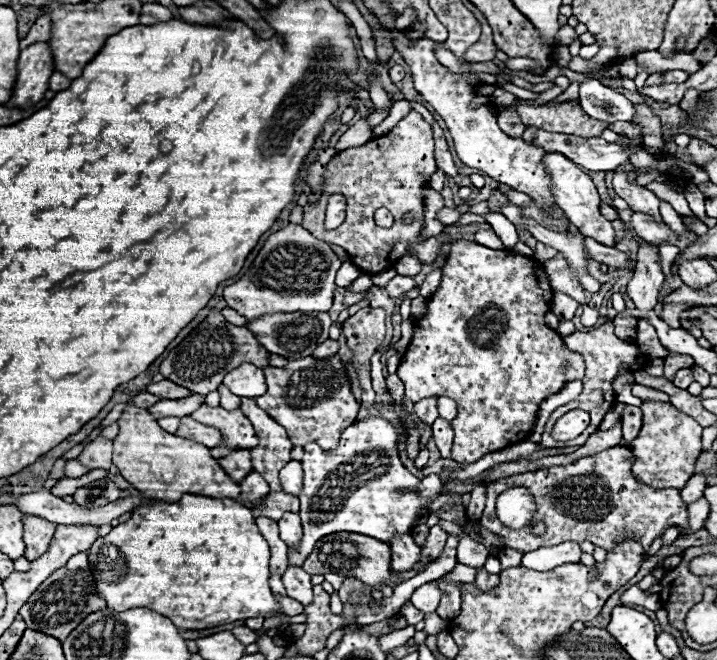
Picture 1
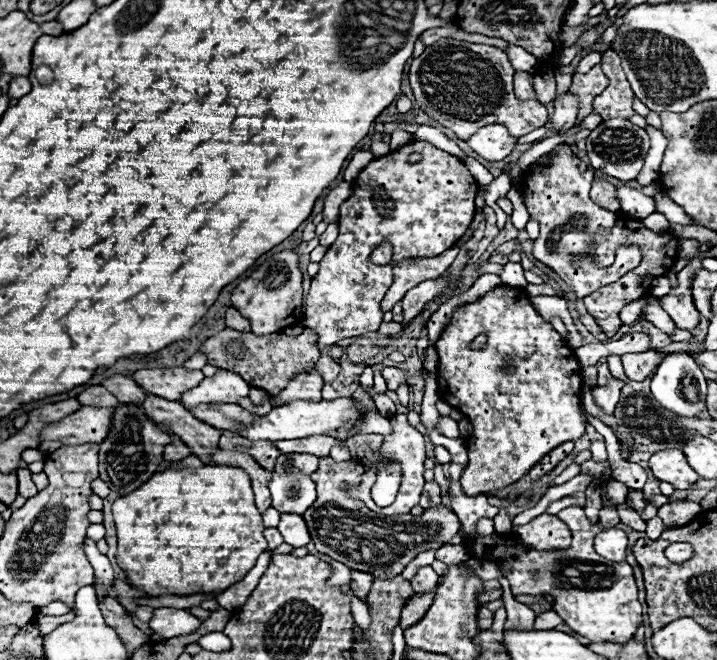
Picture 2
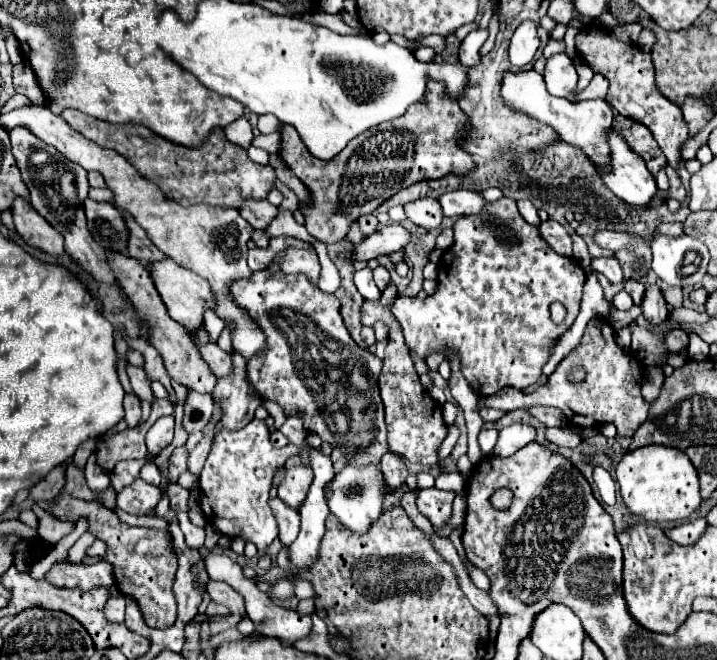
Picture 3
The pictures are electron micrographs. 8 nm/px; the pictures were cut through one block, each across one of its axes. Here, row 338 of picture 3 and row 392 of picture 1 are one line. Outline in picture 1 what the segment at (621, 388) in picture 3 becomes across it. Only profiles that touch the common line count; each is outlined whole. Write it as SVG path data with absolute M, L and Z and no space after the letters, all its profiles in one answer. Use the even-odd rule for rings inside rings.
M606 322L606 324L598 326L598 328L592 328L590 332L574 332L574 334L570 334L570 336L564 336L564 344L566 344L570 350L576 350L578 354L582 354L582 358L584 358L584 362L586 362L584 390L582 390L582 394L580 394L576 400L564 404L564 406L560 406L560 408L556 408L556 410L552 412L552 416L550 416L548 422L546 422L544 434L542 434L542 442L540 442L542 448L584 446L586 440L590 438L590 434L594 434L594 432L598 430L598 426L600 426L602 418L606 416L606 412L608 412L610 408L614 408L614 402L616 402L614 398L616 398L616 394L614 394L614 390L612 390L612 382L614 382L624 370L630 370L630 372L642 370L642 368L644 368L644 362L646 362L646 360L644 360L644 352L640 352L640 348L638 348L636 344L626 342L626 340L620 340L620 338L614 334L614 324L612 324L612 322ZM576 408L586 410L586 412L590 414L590 418L592 418L592 422L588 424L588 428L584 430L584 434L580 434L580 436L574 438L572 442L558 442L558 440L554 440L550 434L552 434L552 426L556 424L556 418L560 418L560 416L566 414L568 410L576 410Z

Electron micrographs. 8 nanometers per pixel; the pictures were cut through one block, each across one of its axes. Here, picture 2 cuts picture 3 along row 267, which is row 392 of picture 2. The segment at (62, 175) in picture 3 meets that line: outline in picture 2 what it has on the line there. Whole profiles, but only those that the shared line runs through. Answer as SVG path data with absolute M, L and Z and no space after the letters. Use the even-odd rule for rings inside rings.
M88 386L82 394L76 396L82 406L96 406L96 408L114 408L120 402L104 388L104 386Z

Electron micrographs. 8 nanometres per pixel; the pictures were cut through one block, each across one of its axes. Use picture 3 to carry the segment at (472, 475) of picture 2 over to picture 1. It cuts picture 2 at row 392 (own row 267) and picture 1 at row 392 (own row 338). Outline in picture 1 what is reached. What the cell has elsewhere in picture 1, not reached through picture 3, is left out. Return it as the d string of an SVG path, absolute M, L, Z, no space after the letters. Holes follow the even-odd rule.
M470 240L450 242L442 282L432 298L426 298L426 314L414 322L414 336L398 366L398 376L406 386L406 398L412 402L430 396L448 396L458 402L458 416L452 420L456 434L452 460L460 464L476 462L484 454L524 442L530 436L540 402L560 392L566 382L584 378L582 358L576 362L576 354L544 322L552 298L548 274L528 256L512 250L490 250Z

